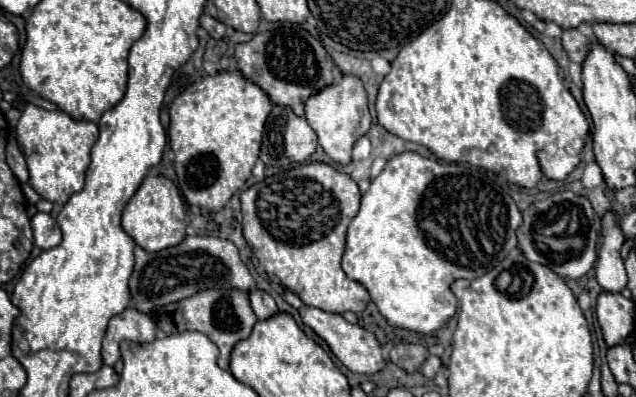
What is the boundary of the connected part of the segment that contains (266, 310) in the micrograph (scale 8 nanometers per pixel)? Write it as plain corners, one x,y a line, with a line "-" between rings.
254,289
254,291
248,293
248,297
250,297
252,309
258,315
258,319
268,319
270,315
276,313
276,303
274,303
274,299
266,291

